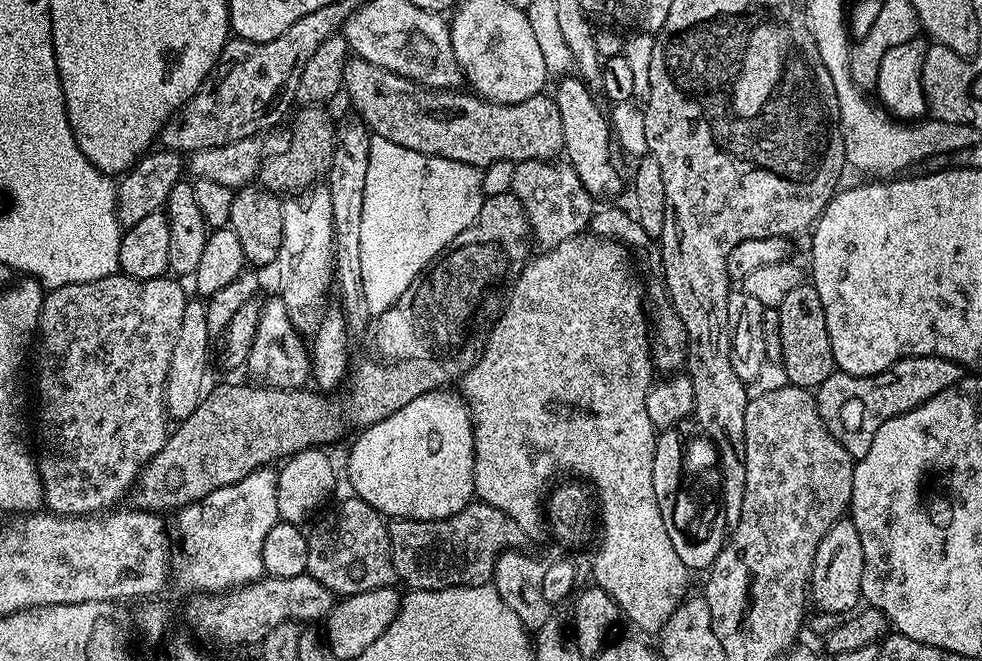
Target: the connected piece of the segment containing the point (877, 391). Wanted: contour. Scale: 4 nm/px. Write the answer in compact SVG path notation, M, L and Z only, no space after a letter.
M908 356L877 376L855 376L833 370L830 378L815 389L814 395L822 422L830 434L842 442L853 458L859 458L870 450L870 442L874 442L874 434L878 434L882 422L914 410L922 402L934 398L934 394L957 384L965 375L960 365L941 356Z

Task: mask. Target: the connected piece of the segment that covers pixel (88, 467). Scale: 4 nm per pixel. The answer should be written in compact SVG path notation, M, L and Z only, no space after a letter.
M123 274L107 276L106 278L98 278L94 282L82 282L81 284L71 284L70 286L62 286L61 288L53 288L44 297L44 305L40 311L40 327L38 329L38 344L40 340L40 361L36 364L36 392L40 395L40 432L44 435L45 444L38 451L38 467L40 469L40 481L42 482L42 490L44 491L44 504L49 513L62 516L91 516L93 514L103 513L105 510L111 509L124 495L133 491L134 485L140 479L140 471L143 470L148 463L157 456L162 450L162 446L168 441L170 435L170 417L166 411L164 402L164 387L168 381L168 371L170 370L170 358L174 354L174 346L178 342L178 330L182 326L182 310L186 310L189 297L184 296L184 288L179 279L169 278L167 275L159 276L153 280L135 280Z

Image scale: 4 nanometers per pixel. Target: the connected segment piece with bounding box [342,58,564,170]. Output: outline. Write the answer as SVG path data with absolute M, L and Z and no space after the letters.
M349 58L346 62L342 92L345 97L348 95L349 102L356 110L355 115L363 120L369 133L386 138L398 146L406 146L406 150L418 150L422 154L466 162L481 170L503 160L552 160L564 150L562 117L558 115L555 99L548 94L526 98L526 102L495 104L475 94L463 96L460 90L425 88L423 84L359 58Z

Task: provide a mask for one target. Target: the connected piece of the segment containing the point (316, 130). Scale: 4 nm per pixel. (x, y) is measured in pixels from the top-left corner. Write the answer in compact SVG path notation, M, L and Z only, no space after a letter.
M300 106L295 109L292 120L292 133L288 145L281 152L265 159L258 169L259 187L277 194L295 194L303 188L323 181L328 175L328 165L336 149L337 125L328 117L329 109L324 106Z

